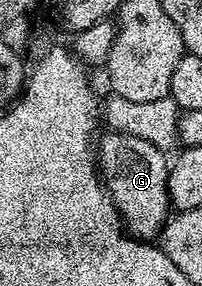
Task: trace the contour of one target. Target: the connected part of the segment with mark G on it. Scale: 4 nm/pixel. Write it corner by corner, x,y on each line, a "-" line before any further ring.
105,132
105,137
98,141
98,172
104,182
108,194
112,196
113,203
120,213
127,232
138,239
152,239
170,221
170,202
168,199
168,173
170,170
170,157
165,150
154,147
146,139
138,139
138,135
125,133

